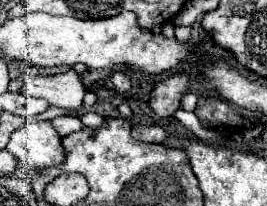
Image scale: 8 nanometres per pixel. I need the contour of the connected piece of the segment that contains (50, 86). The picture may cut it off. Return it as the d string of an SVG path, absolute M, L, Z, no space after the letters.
M74 69L62 75L34 75L28 77L22 85L22 93L30 97L46 99L50 105L64 107L70 111L82 109L84 89L80 77Z

